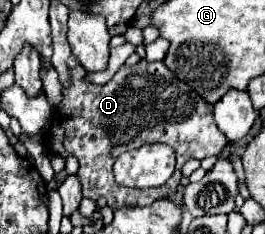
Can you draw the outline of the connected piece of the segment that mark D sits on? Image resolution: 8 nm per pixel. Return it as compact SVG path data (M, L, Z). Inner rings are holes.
M69 57L71 89L63 91L63 101L55 109L53 125L47 131L49 149L61 157L75 155L79 159L79 181L83 185L83 197L93 201L105 199L111 209L151 205L157 199L165 199L177 191L181 183L181 167L189 159L205 159L219 155L227 145L227 135L215 125L211 105L201 99L193 89L183 85L165 67L163 61L149 63L141 59L133 67L121 67L109 83L91 85L83 81L83 67ZM143 143L165 143L175 149L177 167L171 179L155 189L127 189L115 183L111 165L125 153L139 149Z

